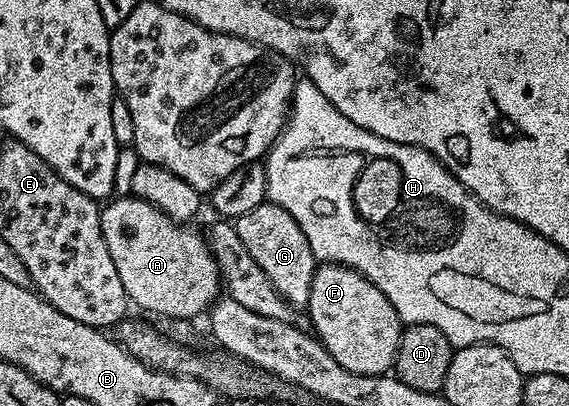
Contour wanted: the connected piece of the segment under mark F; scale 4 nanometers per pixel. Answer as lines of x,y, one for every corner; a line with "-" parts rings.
318,263
311,278
311,298
307,305
309,320
316,339
351,374
386,375
393,367
393,360
399,350
399,338
403,325
395,306
374,284
345,264

